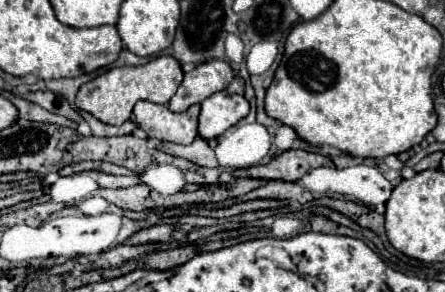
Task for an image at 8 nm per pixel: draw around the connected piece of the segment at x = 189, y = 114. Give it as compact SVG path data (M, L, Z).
M137 102L133 108L133 120L139 128L147 132L149 138L167 140L175 144L189 144L197 136L197 118L199 104L193 104L189 110L175 114L167 106L153 102Z

